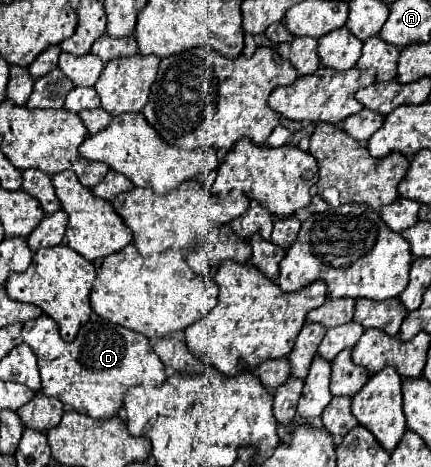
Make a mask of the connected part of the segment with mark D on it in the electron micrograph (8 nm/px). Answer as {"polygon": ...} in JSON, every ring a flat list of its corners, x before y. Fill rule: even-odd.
{"polygon":[[41,315,23,325,21,331,25,343,35,351,39,371,41,371,41,391,45,395,59,397,69,409,85,413,95,419,109,419,119,413,123,405,123,393,131,385,151,385,157,387,165,381,165,365,157,359,149,339,129,331,127,327,117,327,101,317,91,317,77,333,77,339,67,343,59,335,57,323]]}

